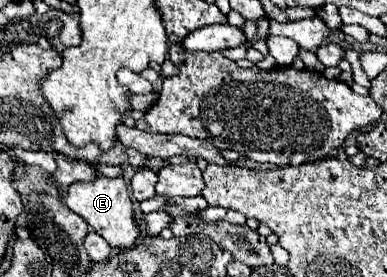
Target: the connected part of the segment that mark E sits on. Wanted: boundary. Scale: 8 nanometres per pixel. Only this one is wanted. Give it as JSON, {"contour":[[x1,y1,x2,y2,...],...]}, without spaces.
{"contour":[[100,175,92,183,72,183,70,189,66,193,62,193,60,197,64,199,64,203,74,213,78,213,80,217,84,217,84,221,100,237,104,237,110,247,114,247,114,249,130,249,134,245,134,241,138,239,140,227,136,223,132,199,128,197,128,191,126,191,126,185,124,185,124,179,122,177,108,179,108,177]]}

